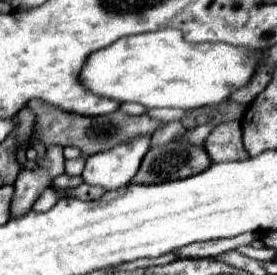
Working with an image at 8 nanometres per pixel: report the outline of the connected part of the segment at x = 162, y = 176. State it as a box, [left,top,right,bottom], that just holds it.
[132,134,212,184]

